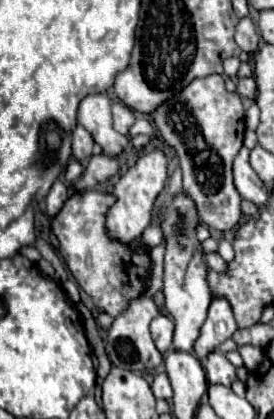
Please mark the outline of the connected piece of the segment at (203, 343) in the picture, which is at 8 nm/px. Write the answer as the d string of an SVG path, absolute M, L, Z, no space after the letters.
M213 299L209 307L207 321L201 327L201 333L195 342L195 356L206 357L213 349L219 347L225 339L229 339L237 331L231 305L227 299Z

